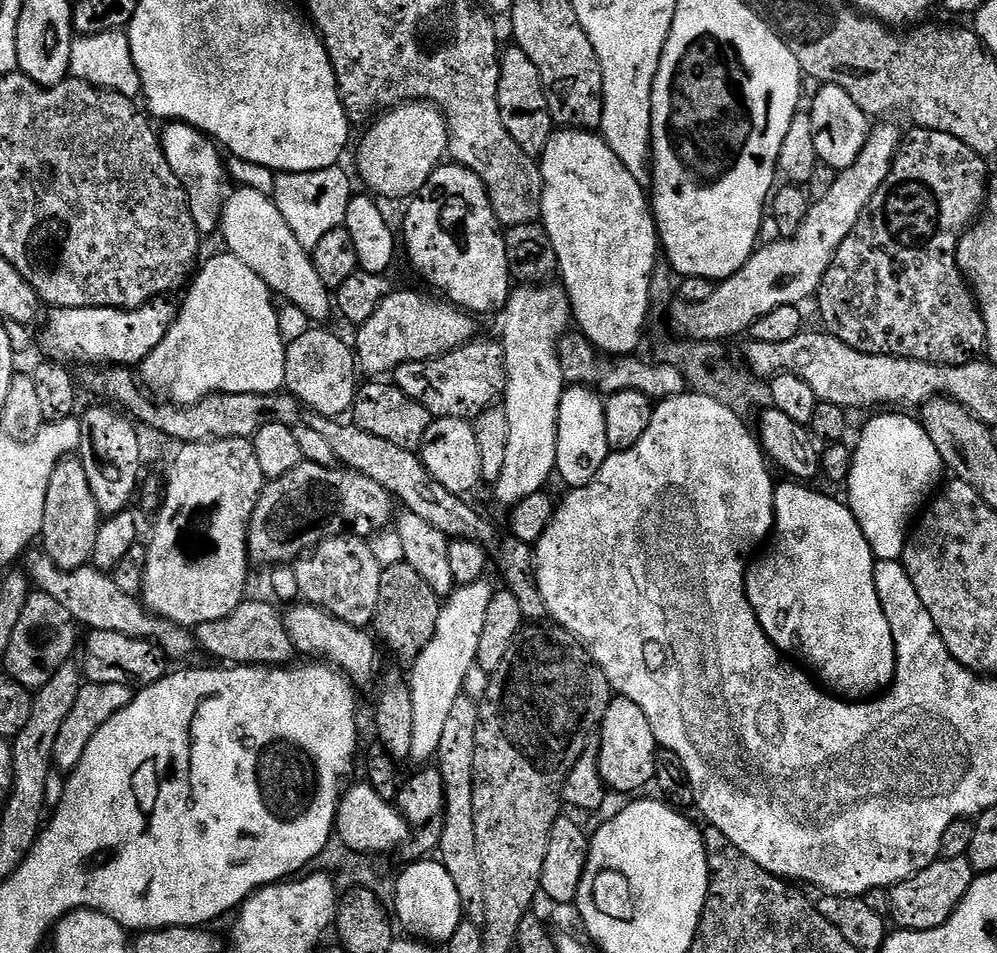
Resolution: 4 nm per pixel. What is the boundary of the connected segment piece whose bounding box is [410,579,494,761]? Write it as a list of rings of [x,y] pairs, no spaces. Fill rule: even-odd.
[[[487,579],[479,580],[473,584],[457,587],[443,601],[437,628],[429,644],[420,654],[415,663],[411,665],[410,683],[412,685],[412,701],[414,702],[414,734],[412,735],[411,759],[431,761],[436,755],[438,746],[442,742],[442,730],[446,726],[446,717],[450,714],[454,702],[465,691],[464,683],[468,680],[472,668],[477,667],[476,655],[478,654],[478,638],[482,638],[482,626],[486,626],[486,610],[490,606],[490,598],[494,591],[493,585],[488,585]]]

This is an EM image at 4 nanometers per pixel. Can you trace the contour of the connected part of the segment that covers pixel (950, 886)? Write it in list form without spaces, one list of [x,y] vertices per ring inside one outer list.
[[[967,856],[938,858],[933,864],[926,866],[920,872],[914,873],[913,876],[906,878],[900,884],[892,885],[890,889],[892,894],[891,923],[893,920],[897,929],[906,932],[925,932],[926,930],[934,930],[938,926],[942,926],[952,917],[954,910],[962,902],[962,898],[966,898],[973,879],[972,863],[968,861]]]

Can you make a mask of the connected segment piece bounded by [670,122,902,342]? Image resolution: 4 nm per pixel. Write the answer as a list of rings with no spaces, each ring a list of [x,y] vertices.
[[[880,122],[880,124],[871,129],[868,133],[868,141],[862,150],[862,154],[858,156],[858,162],[854,162],[854,166],[843,169],[839,173],[840,176],[828,189],[824,192],[821,200],[813,199],[811,201],[808,213],[806,214],[806,222],[802,222],[802,226],[798,234],[791,238],[776,238],[773,244],[757,247],[752,257],[737,270],[733,276],[719,281],[716,284],[714,294],[710,294],[710,298],[706,298],[706,302],[698,302],[697,304],[685,304],[676,302],[671,305],[672,320],[676,323],[676,328],[681,337],[688,337],[692,340],[712,340],[728,342],[731,336],[740,336],[747,333],[754,326],[754,322],[758,318],[762,318],[762,314],[770,314],[770,310],[778,310],[778,306],[800,306],[803,300],[808,300],[817,295],[820,291],[820,284],[824,280],[824,275],[828,267],[832,265],[833,258],[836,257],[837,250],[842,246],[842,242],[846,242],[846,238],[854,230],[854,226],[858,226],[858,218],[862,218],[862,214],[866,210],[866,206],[870,206],[870,198],[874,198],[874,194],[878,194],[878,186],[882,186],[882,182],[886,182],[886,178],[892,169],[892,163],[896,161],[898,149],[902,143],[902,132],[892,125],[892,122]]]

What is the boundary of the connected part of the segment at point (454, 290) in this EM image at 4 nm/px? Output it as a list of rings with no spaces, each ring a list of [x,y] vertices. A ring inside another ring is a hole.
[[[455,162],[441,163],[436,168],[426,182],[426,186],[422,186],[422,190],[418,190],[415,196],[407,201],[408,213],[404,216],[404,236],[402,232],[402,248],[408,251],[408,260],[412,263],[412,268],[429,284],[432,288],[437,288],[441,292],[439,295],[445,301],[451,302],[455,307],[469,313],[476,312],[496,312],[499,313],[503,309],[504,304],[508,301],[510,291],[510,277],[508,274],[508,259],[506,258],[506,242],[504,241],[504,232],[502,226],[498,222],[498,218],[492,209],[492,203],[488,197],[488,188],[480,181],[478,174],[474,174],[470,170],[466,170],[461,164]]]

